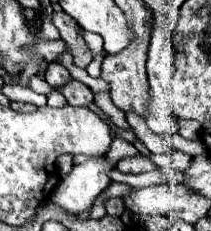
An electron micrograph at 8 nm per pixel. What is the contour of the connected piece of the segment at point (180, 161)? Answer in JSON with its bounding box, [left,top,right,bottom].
[171,150,192,171]

